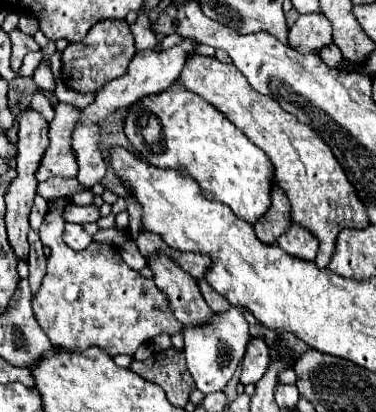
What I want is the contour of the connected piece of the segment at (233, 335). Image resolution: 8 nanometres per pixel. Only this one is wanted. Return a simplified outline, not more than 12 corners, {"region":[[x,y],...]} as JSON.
{"region":[[243,311],[185,327],[195,387],[223,391],[251,339]]}

